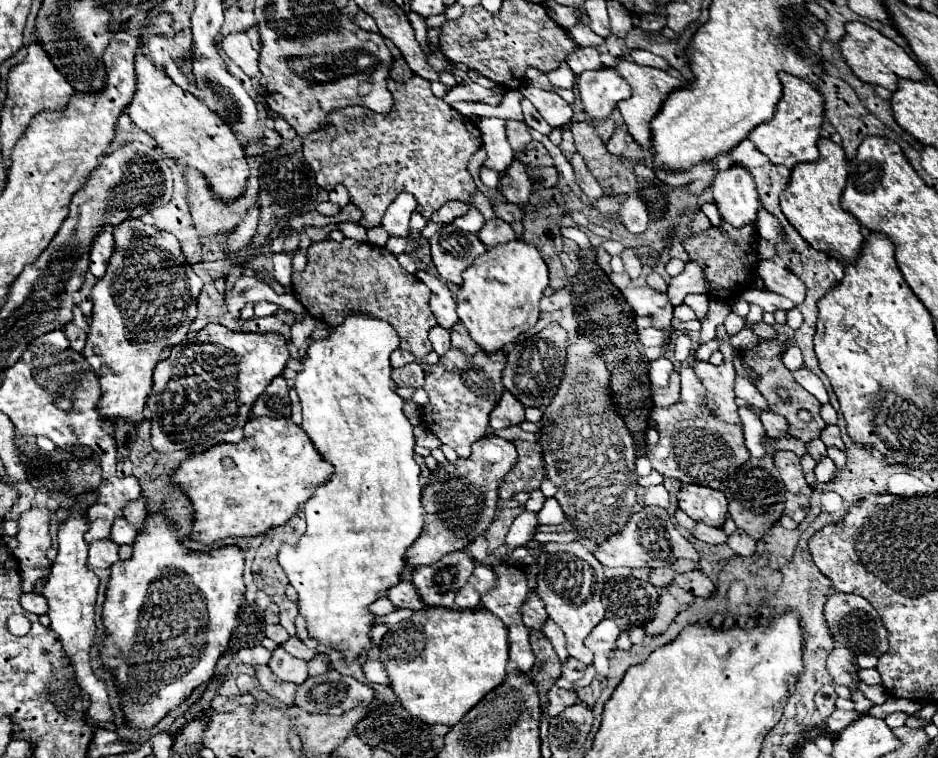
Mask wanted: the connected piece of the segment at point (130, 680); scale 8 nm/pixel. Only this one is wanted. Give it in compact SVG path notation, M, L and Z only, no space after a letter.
M146 514L144 528L132 548L130 560L118 560L110 566L112 574L102 612L108 638L100 660L104 668L114 670L126 720L138 728L152 728L196 686L214 676L216 662L228 646L238 608L244 602L244 550L240 546L222 546L222 550L192 552L182 544L176 530L168 526L164 514Z

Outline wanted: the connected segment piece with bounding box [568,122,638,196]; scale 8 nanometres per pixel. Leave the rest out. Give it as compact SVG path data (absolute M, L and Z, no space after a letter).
M570 122L568 126L574 134L576 150L584 156L588 170L606 194L626 196L638 192L634 164L622 156L610 154L590 122Z

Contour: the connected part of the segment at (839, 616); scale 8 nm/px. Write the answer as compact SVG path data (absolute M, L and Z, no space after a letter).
M836 592L824 604L824 616L828 620L828 626L830 626L834 640L840 642L842 646L846 646L848 650L852 650L856 656L872 654L878 658L888 652L888 630L868 600L864 600L856 594Z

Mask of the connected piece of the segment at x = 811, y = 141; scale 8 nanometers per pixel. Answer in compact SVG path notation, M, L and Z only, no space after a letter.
M788 72L778 74L784 94L776 106L774 118L770 122L758 124L750 134L748 140L762 152L766 154L774 164L784 164L786 168L794 168L800 162L812 162L818 158L818 136L820 136L820 126L822 126L822 96L802 78L796 78Z

